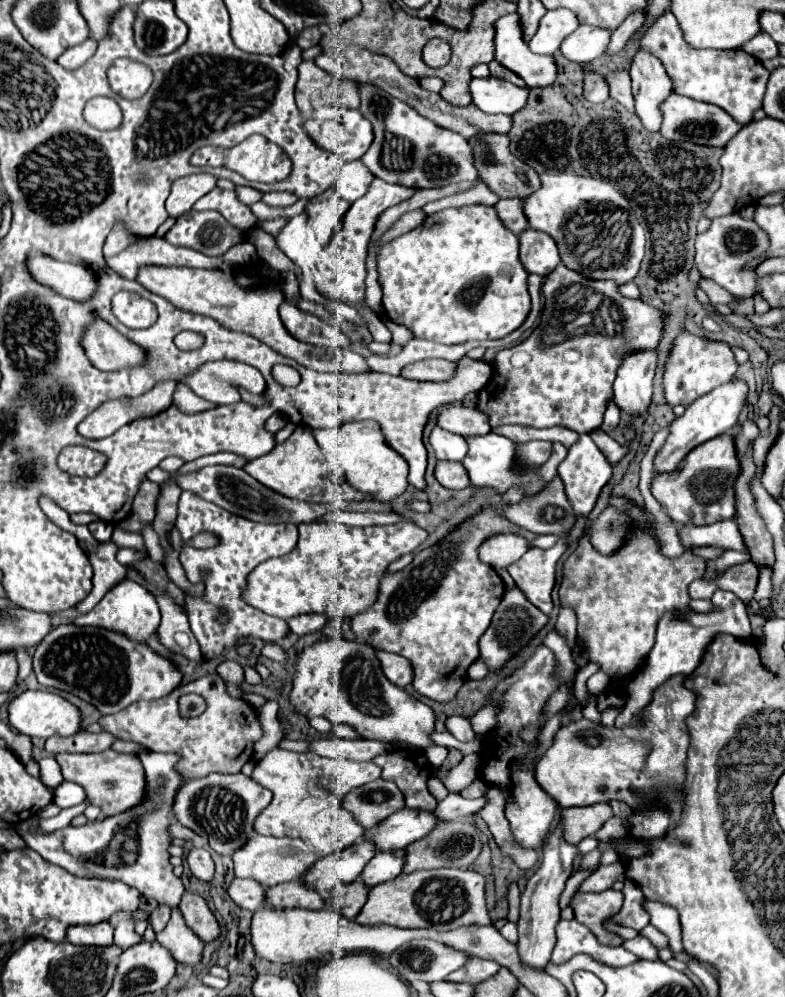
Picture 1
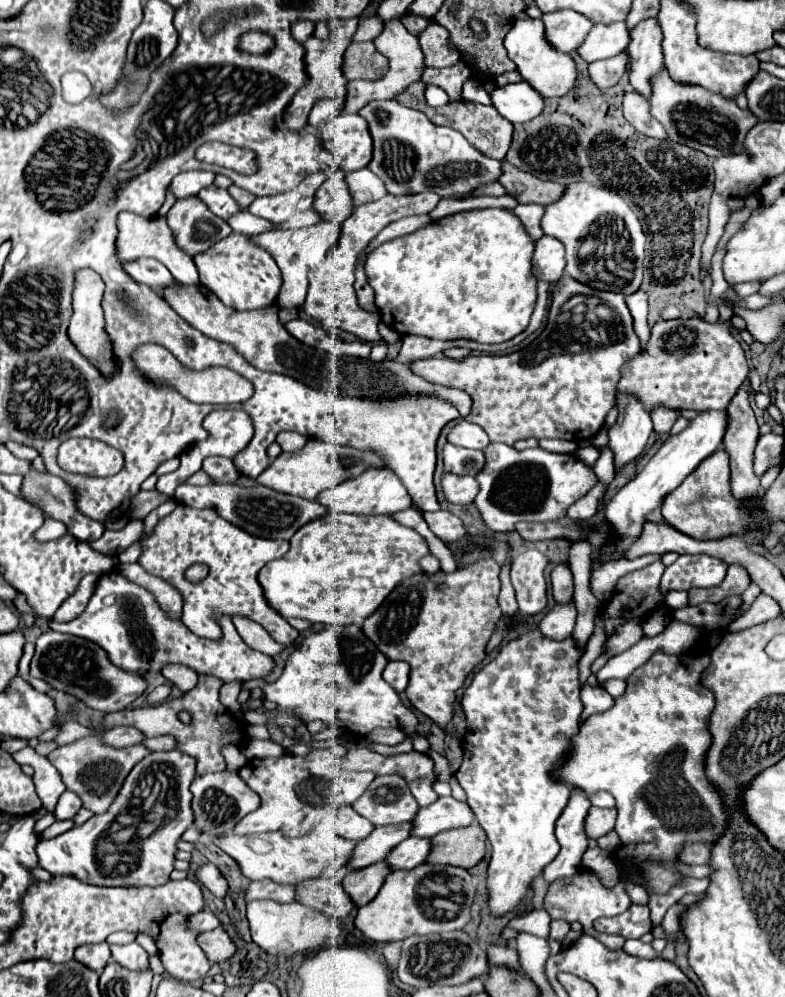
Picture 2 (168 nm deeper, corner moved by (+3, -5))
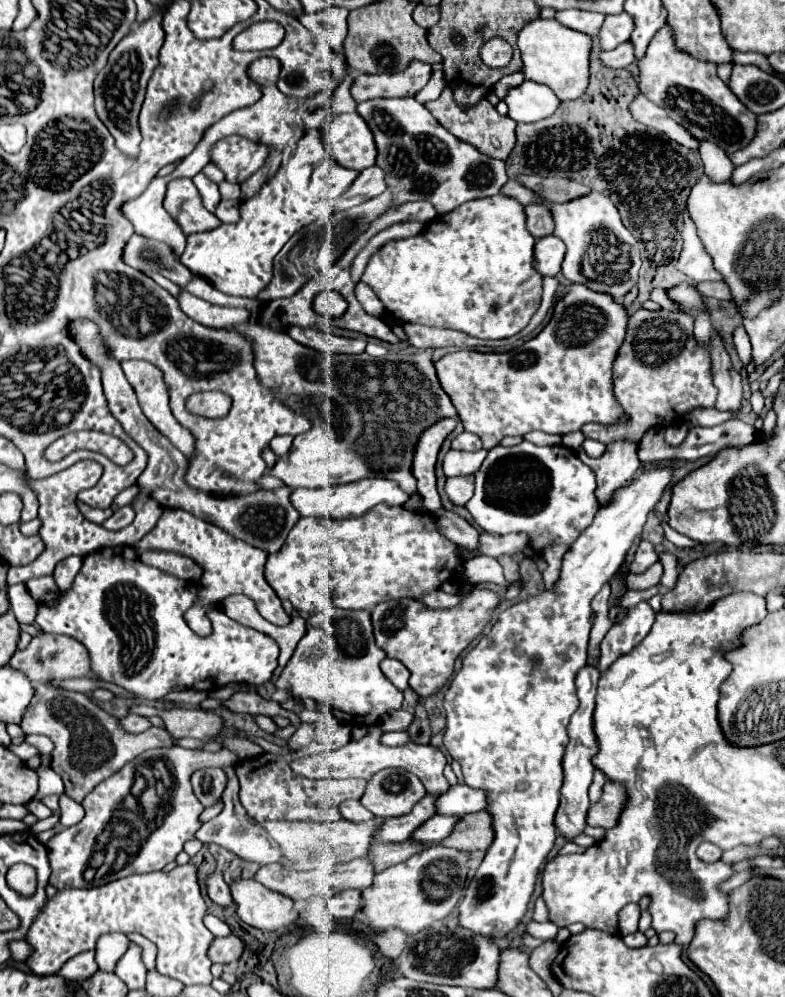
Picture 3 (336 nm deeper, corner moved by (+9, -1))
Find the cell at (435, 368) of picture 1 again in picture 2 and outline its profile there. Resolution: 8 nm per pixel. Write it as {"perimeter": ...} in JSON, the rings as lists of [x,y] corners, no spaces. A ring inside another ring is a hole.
{"perimeter":[[[563,275],[553,285],[549,323],[535,339],[535,345],[531,343],[529,347],[503,357],[471,355],[461,361],[449,357],[435,357],[413,361],[413,365],[409,367],[415,375],[423,377],[429,383],[463,389],[473,399],[469,421],[481,425],[487,431],[491,443],[513,445],[515,441],[527,437],[585,441],[595,437],[595,433],[603,427],[605,417],[615,403],[621,367],[637,353],[641,353],[639,337],[633,331],[633,317],[627,309],[625,295],[613,291],[597,291],[571,279],[569,275]]]}

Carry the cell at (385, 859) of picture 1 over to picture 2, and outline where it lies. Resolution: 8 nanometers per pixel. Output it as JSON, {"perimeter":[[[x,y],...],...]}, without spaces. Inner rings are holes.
{"perimeter":[[[409,837],[405,841],[401,841],[393,853],[387,855],[385,863],[389,865],[391,871],[397,869],[413,869],[417,865],[421,865],[425,861],[429,853],[429,839],[417,839],[417,837]]]}

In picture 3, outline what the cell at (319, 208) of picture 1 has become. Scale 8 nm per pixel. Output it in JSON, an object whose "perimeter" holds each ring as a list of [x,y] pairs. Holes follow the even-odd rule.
{"perimeter":[[[325,157],[309,179],[309,191],[317,199],[337,199],[359,177],[357,171],[341,167],[333,157]]]}

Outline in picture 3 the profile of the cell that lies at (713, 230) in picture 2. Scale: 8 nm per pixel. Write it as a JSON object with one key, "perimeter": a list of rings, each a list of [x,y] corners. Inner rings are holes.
{"perimeter":[[[705,141],[699,147],[703,165],[705,165],[705,173],[709,173],[713,177],[713,181],[725,181],[731,177],[735,165],[731,163],[731,159],[727,157],[727,153],[723,149],[717,149],[717,145]]]}

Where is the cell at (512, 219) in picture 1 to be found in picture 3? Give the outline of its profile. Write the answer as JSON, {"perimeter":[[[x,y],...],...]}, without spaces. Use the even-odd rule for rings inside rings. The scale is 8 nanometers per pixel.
{"perimeter":[[[531,203],[531,205],[525,207],[525,213],[527,213],[527,227],[529,227],[529,231],[531,231],[531,235],[533,235],[535,239],[553,235],[555,221],[553,221],[551,211],[549,211],[545,205],[541,205],[541,203]]]}

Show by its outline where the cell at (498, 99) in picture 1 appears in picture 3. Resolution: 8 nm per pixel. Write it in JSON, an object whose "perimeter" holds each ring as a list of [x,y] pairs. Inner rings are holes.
{"perimeter":[[[525,79],[519,87],[509,91],[505,103],[509,105],[509,117],[517,123],[535,123],[551,117],[561,101],[547,85]]]}

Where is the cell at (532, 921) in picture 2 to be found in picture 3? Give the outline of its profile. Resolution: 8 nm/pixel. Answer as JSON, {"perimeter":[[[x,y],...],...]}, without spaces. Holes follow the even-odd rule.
{"perimeter":[[[531,921],[531,923],[527,925],[529,935],[533,935],[533,937],[541,937],[541,939],[553,939],[553,937],[559,933],[559,929],[561,929],[561,927],[555,927],[551,921],[547,921],[547,923]]]}

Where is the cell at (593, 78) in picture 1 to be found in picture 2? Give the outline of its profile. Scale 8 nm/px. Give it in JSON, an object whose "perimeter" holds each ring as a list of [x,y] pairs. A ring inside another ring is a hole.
{"perimeter":[[[621,53],[619,57],[613,57],[613,59],[589,63],[589,77],[595,83],[595,87],[603,91],[613,87],[621,79],[625,69],[627,69],[627,55]]]}

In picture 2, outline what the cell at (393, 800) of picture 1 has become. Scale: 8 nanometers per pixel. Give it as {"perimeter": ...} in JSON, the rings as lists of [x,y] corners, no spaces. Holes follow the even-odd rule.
{"perimeter":[[[397,775],[375,777],[367,791],[351,807],[375,827],[407,823],[419,809],[409,787]]]}

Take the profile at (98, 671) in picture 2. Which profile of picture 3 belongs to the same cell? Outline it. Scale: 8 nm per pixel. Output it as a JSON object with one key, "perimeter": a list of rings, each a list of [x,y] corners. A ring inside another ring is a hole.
{"perimeter":[[[41,633],[39,637],[33,637],[31,643],[27,645],[27,649],[15,651],[9,665],[17,671],[23,671],[29,677],[31,683],[45,683],[45,681],[73,679],[73,677],[91,677],[91,679],[95,679],[91,669],[89,669],[87,651],[83,649],[83,645],[79,645],[75,639],[63,637],[63,635]]]}

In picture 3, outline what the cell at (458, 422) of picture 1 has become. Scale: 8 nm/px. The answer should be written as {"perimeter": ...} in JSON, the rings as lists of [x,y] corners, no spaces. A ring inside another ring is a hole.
{"perimeter":[[[463,431],[459,437],[453,439],[453,447],[461,449],[461,451],[479,451],[481,449],[481,441],[473,433]]]}

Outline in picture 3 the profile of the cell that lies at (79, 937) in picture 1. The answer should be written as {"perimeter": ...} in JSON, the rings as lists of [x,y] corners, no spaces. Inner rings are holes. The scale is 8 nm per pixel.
{"perimeter":[[[95,951],[91,953],[81,953],[79,957],[73,957],[71,961],[67,961],[67,965],[63,965],[63,969],[59,971],[59,977],[67,979],[67,981],[85,981],[89,977],[93,977],[97,973],[97,963],[95,963]]]}

